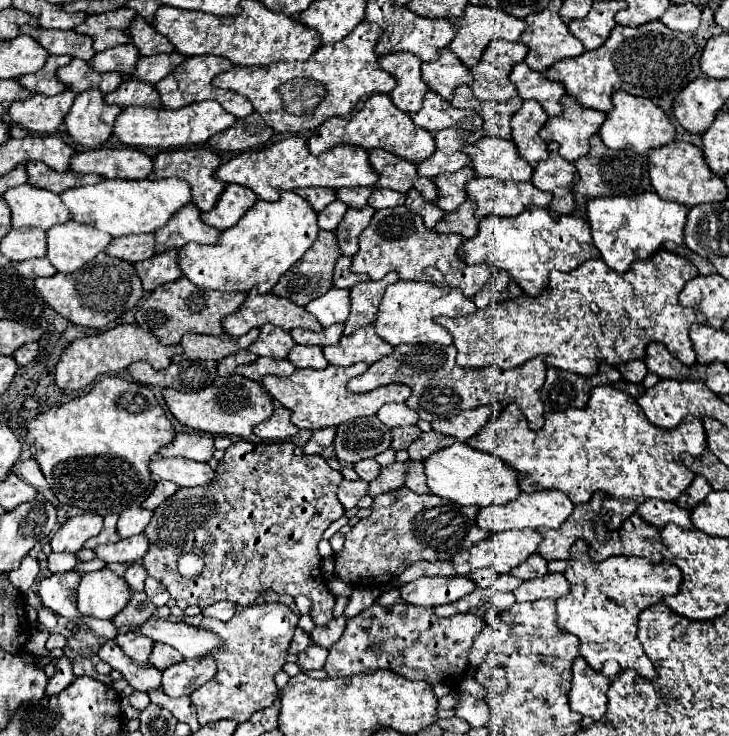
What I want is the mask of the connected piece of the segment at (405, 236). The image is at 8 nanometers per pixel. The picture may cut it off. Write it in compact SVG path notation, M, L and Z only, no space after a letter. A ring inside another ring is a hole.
M405 205L395 209L375 211L369 227L359 235L359 251L353 255L351 271L367 273L371 279L383 279L389 271L397 271L407 281L431 281L435 285L459 287L467 297L475 297L491 277L489 265L467 265L459 259L457 247L463 243L461 235L443 235L425 229L421 215L409 211Z

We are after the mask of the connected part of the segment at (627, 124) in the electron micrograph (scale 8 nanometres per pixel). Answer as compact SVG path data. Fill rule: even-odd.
M617 91L613 95L613 105L615 105L613 111L607 113L607 119L599 131L601 141L609 149L629 149L633 153L649 153L651 149L675 141L675 125L665 115L665 111L647 97L635 97L625 91Z

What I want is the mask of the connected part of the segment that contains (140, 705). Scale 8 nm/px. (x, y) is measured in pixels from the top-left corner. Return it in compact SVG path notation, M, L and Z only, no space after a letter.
M133 691L131 695L129 695L129 703L135 707L135 709L139 709L139 711L143 711L151 701L149 701L149 695L147 693L141 693L141 691Z

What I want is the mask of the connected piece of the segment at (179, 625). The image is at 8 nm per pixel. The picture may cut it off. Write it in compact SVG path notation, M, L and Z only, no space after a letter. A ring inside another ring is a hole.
M151 617L141 627L137 627L137 631L155 641L175 647L185 657L199 657L221 647L221 639L217 639L217 635L185 621L167 621Z

